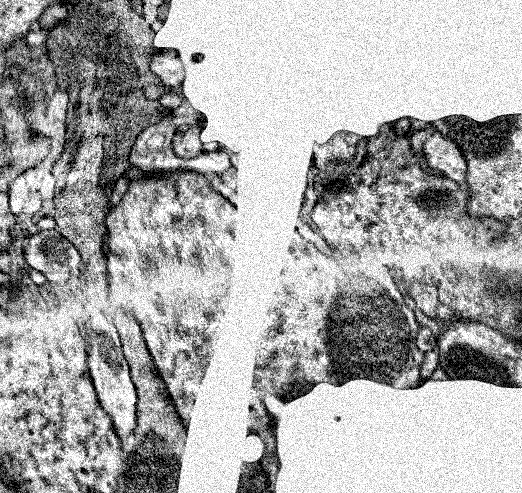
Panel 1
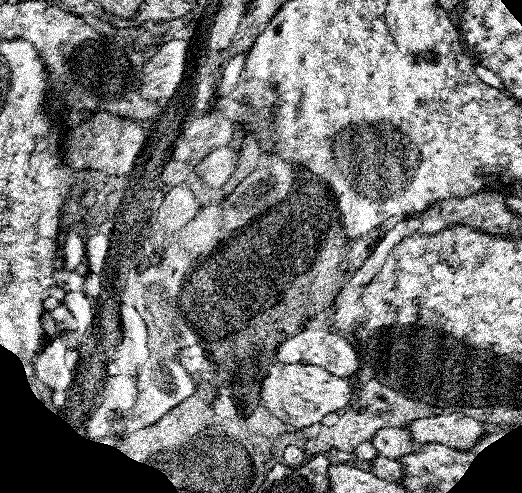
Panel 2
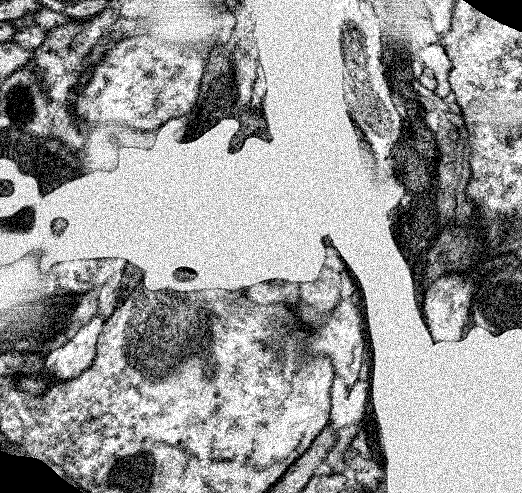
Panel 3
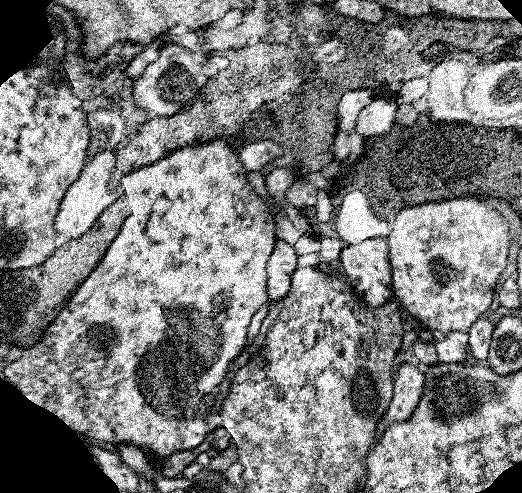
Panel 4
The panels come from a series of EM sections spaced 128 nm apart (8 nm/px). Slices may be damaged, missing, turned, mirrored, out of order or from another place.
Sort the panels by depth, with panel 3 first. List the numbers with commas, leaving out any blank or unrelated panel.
3, 2, 4, 1

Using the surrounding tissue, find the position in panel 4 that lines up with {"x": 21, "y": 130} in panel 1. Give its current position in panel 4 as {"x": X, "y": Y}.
{"x": 273, "y": 10}

